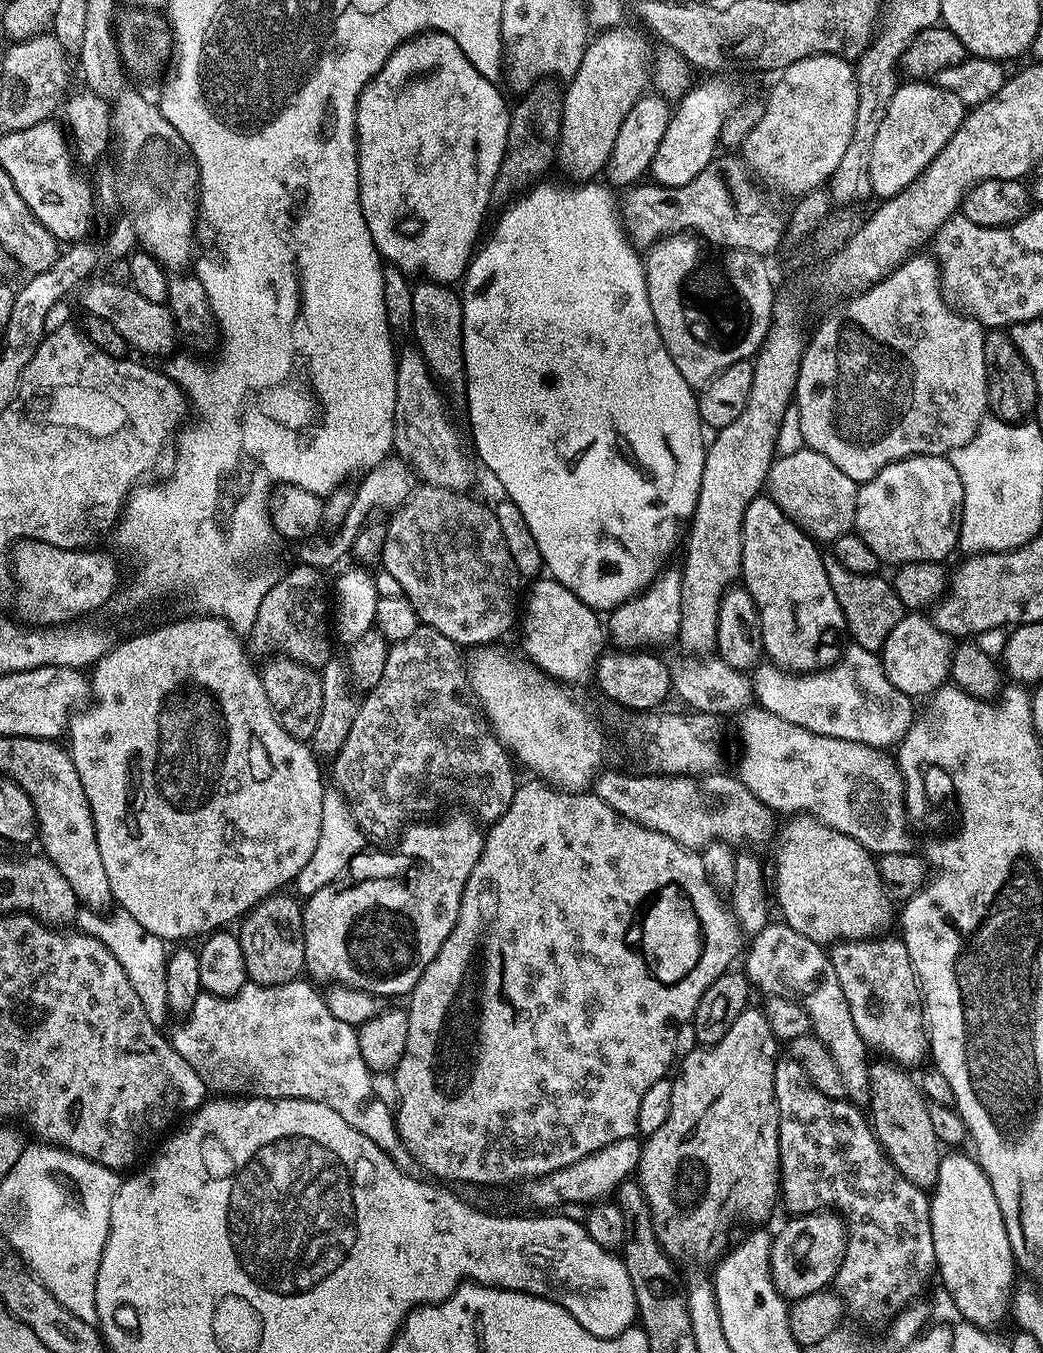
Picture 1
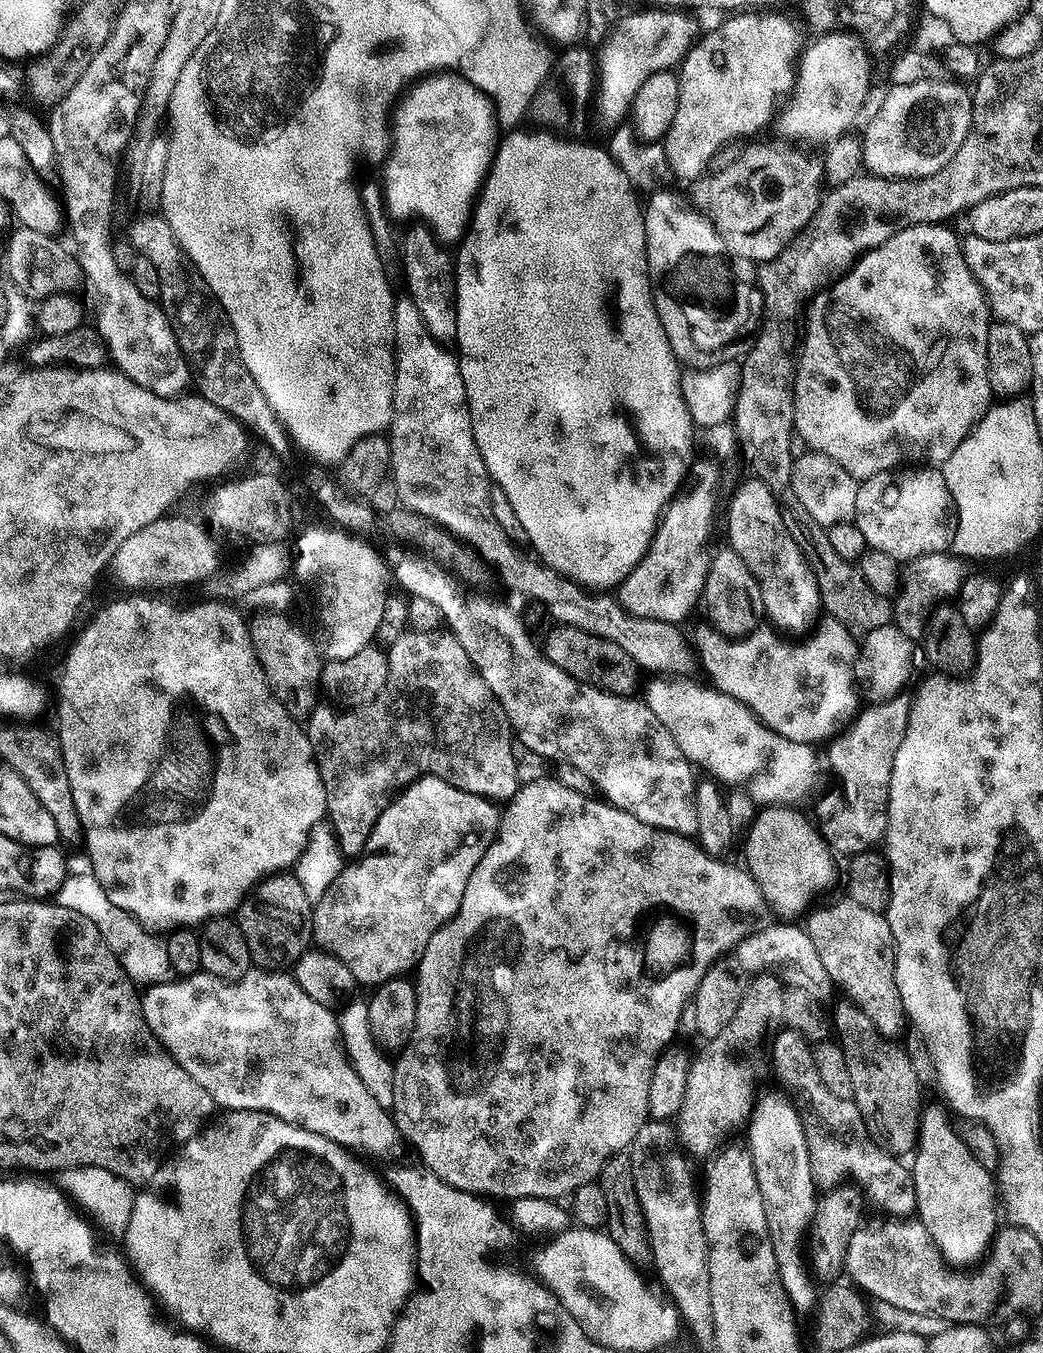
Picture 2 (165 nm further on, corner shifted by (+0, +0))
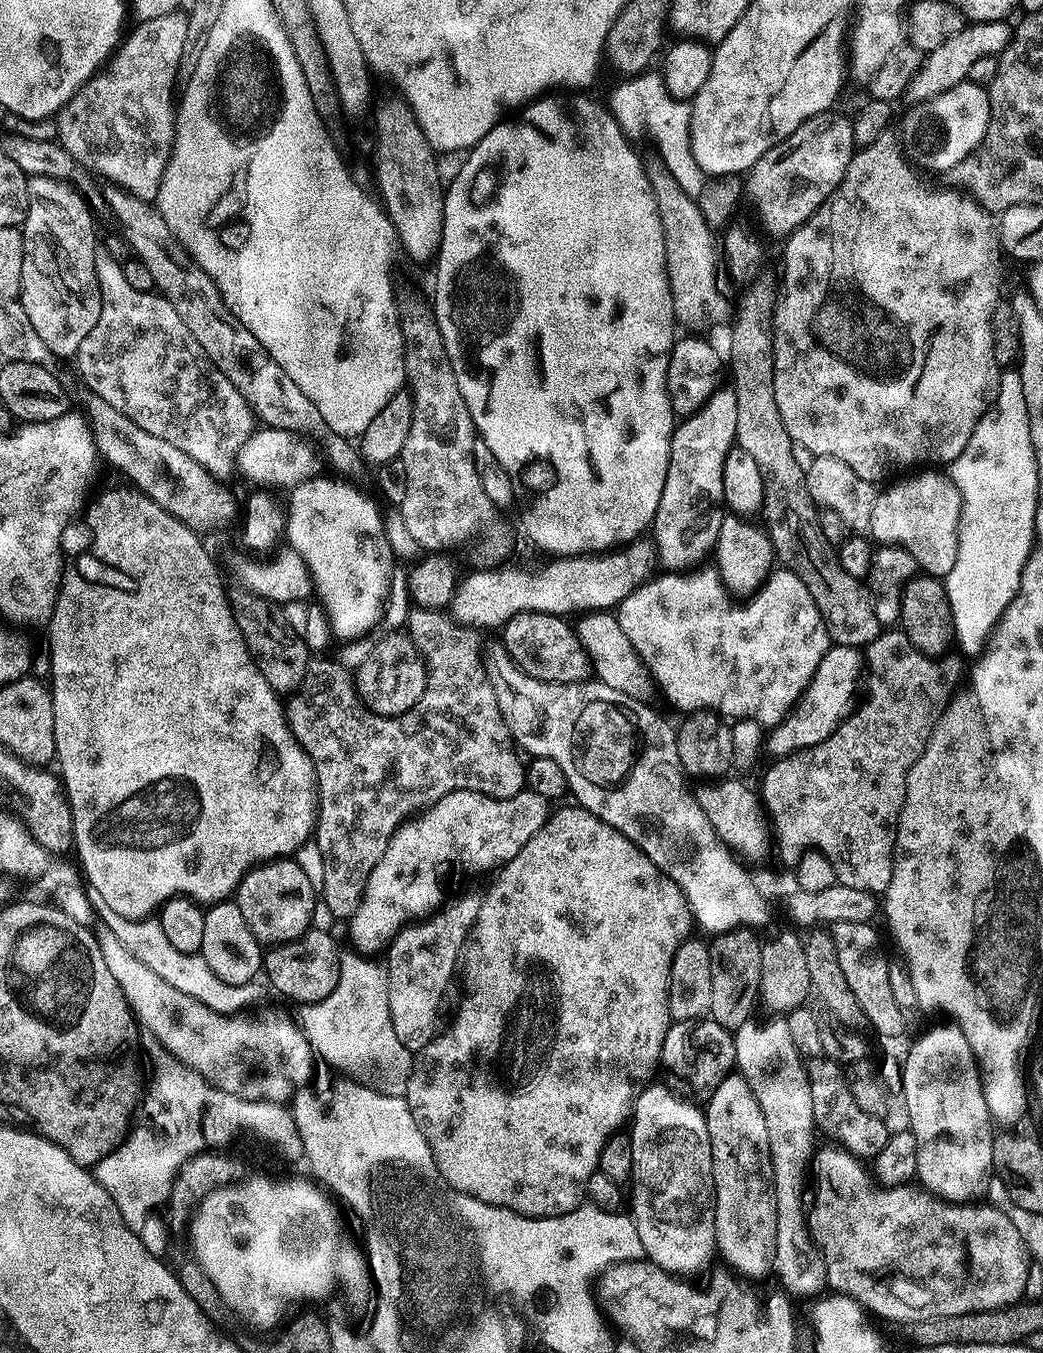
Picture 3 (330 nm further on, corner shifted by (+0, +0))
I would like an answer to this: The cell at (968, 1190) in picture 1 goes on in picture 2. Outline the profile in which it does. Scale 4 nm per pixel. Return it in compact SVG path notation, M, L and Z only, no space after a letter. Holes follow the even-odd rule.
M932 1104L929 1108L927 1105L920 1113L920 1136L910 1163L916 1195L915 1215L924 1223L949 1264L972 1266L987 1253L996 1237L998 1188L993 1173L985 1170L982 1162L970 1154L958 1128L956 1132L952 1125L953 1113L940 1104Z

